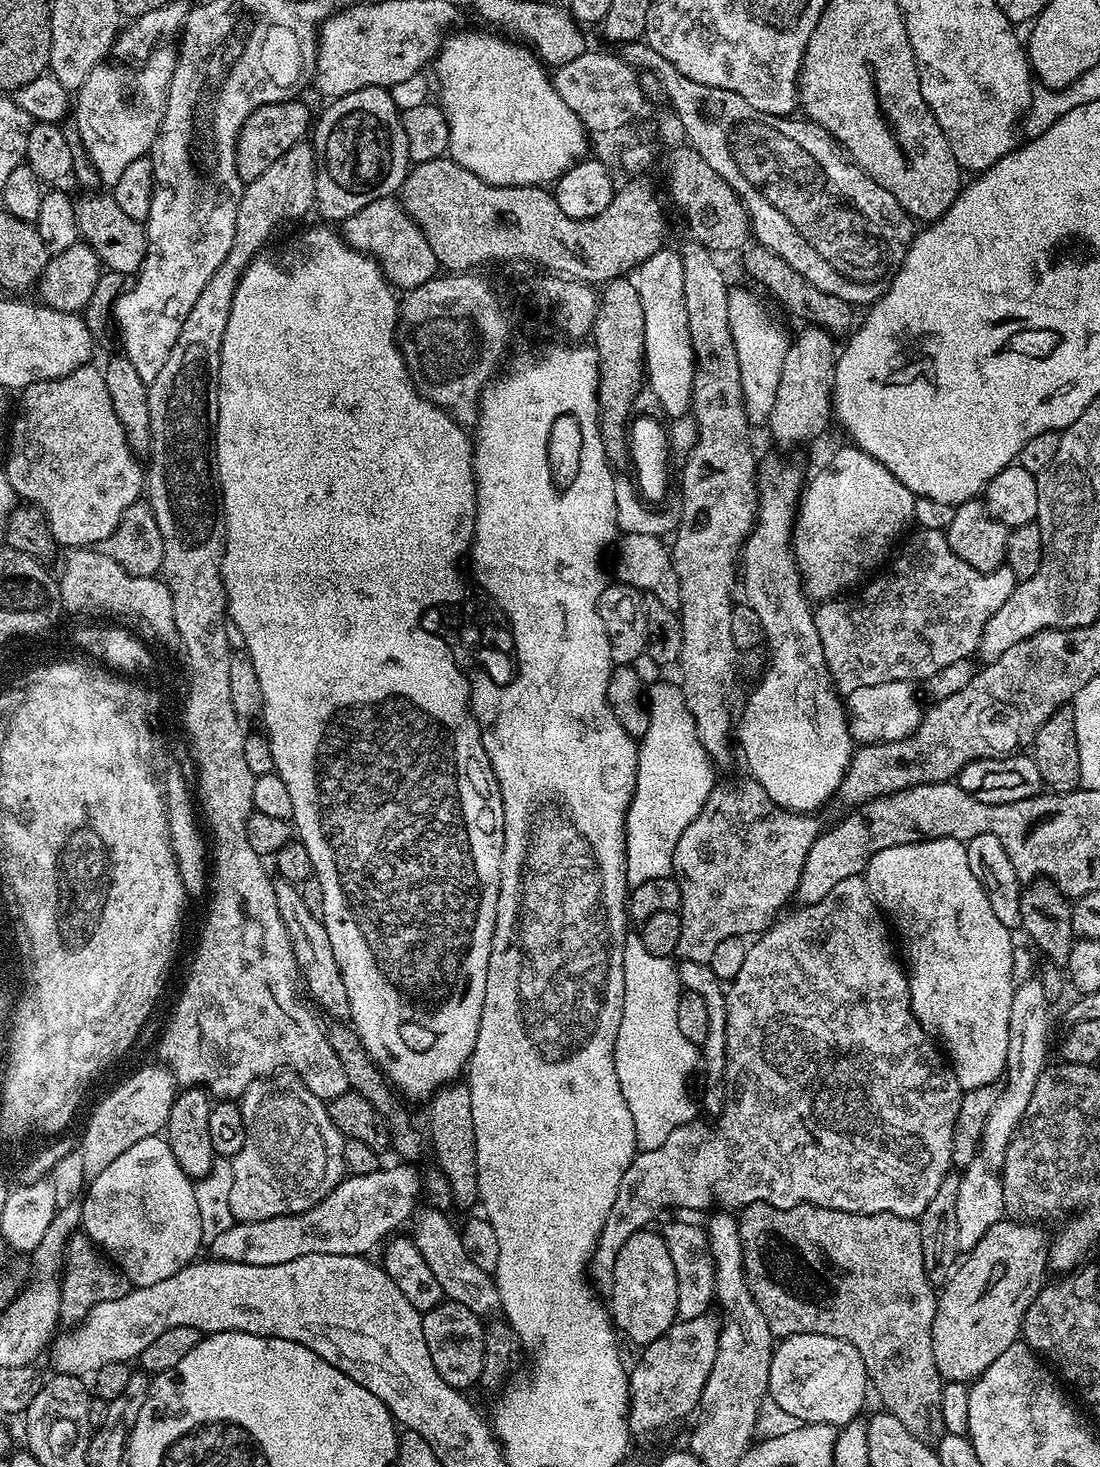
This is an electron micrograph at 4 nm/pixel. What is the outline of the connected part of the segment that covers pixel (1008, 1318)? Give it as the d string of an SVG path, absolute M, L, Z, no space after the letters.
M1011 1218L999 1220L994 1226L990 1226L990 1230L984 1235L982 1242L978 1242L978 1246L963 1257L962 1263L949 1276L948 1283L939 1289L936 1313L934 1314L934 1326L932 1327L932 1345L934 1346L934 1362L945 1381L953 1384L968 1384L978 1379L1004 1351L1010 1350L1010 1346L1021 1339L1020 1327L1024 1321L1026 1310L1030 1310L1030 1302L1034 1302L1034 1298L1038 1295L1041 1288L1044 1287L1046 1283L1044 1275L1049 1275L1050 1272L1048 1267L1050 1236L1047 1236L1040 1228L1043 1227L1036 1222L1025 1222Z

